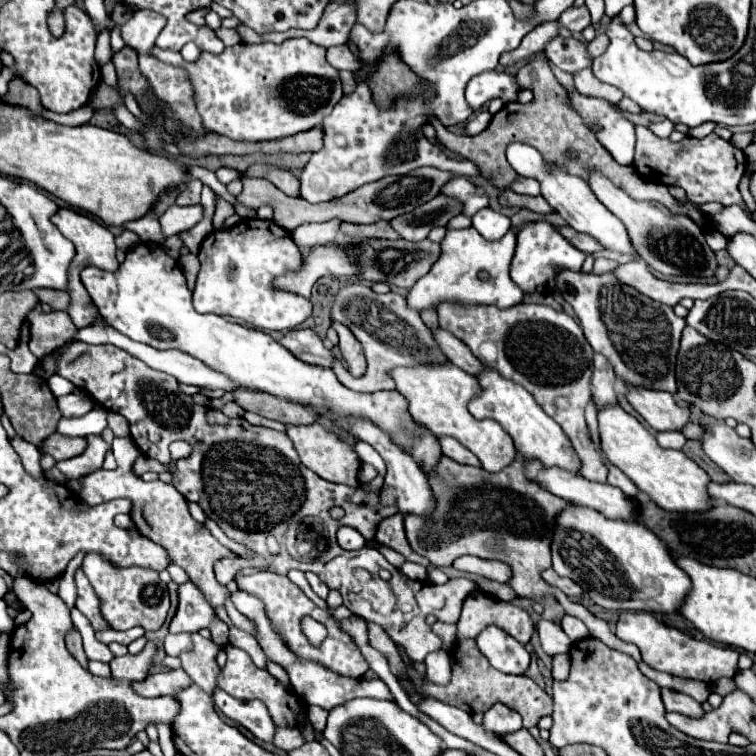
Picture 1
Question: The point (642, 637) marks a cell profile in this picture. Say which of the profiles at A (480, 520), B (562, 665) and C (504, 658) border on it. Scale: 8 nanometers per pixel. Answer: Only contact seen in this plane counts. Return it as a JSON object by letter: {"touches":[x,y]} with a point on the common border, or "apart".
{"A":{"touches":[629,642]},"B":"apart","C":"apart"}

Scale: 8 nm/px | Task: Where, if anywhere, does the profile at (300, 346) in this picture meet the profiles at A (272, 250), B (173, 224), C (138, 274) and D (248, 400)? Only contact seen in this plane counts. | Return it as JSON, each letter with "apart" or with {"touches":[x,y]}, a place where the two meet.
{"A":{"touches":[292,328]},"B":"apart","C":{"touches":[301,358]},"D":"apart"}

